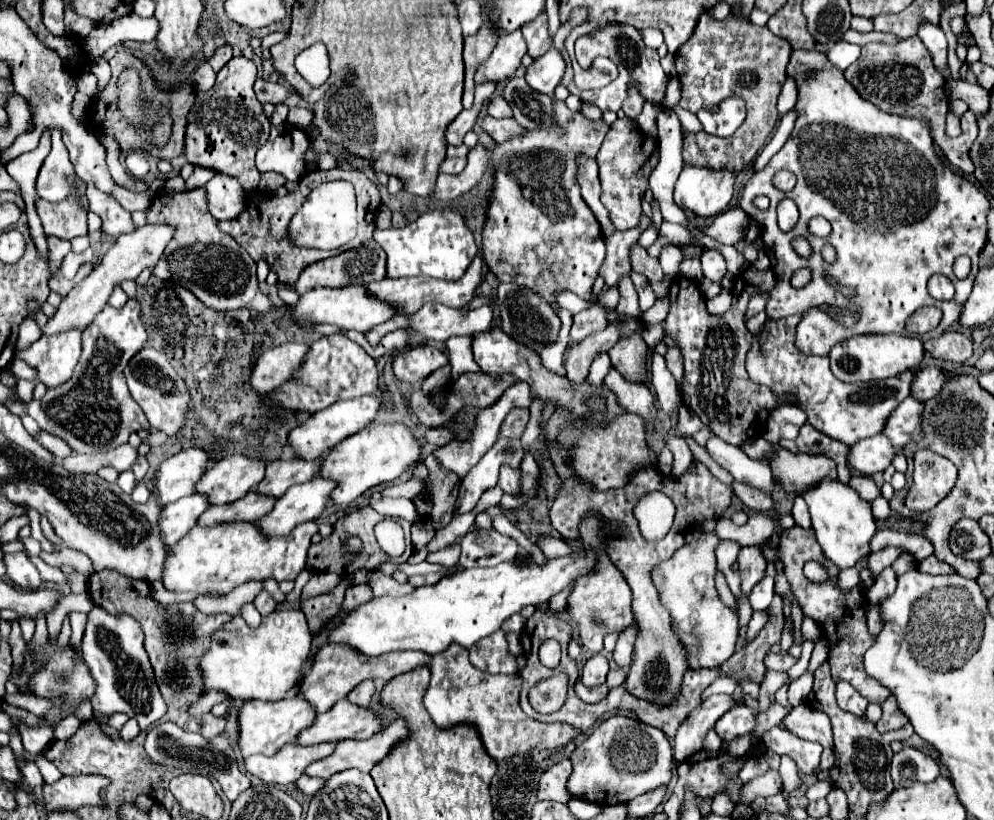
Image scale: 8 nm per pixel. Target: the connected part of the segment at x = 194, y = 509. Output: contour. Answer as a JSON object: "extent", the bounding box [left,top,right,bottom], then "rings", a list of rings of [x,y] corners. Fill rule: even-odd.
{"extent":[159,493,209,547],"rings":[[[197,493],[165,505],[159,517],[165,545],[173,547],[177,541],[181,541],[185,533],[197,525],[197,519],[207,507],[209,501],[205,499],[205,495],[197,495]]]}

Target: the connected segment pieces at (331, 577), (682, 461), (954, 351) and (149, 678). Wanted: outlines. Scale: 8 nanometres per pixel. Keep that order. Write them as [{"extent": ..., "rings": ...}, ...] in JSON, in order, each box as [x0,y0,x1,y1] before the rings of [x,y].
[{"extent":[301,573,341,601],"rings":[[[315,573],[315,575],[307,581],[307,585],[303,587],[303,591],[301,591],[301,601],[303,601],[303,599],[311,599],[311,597],[315,597],[315,595],[319,595],[319,593],[329,593],[331,589],[337,587],[339,581],[341,581],[341,577],[335,575],[335,573]]]},{"extent":[665,435,693,477],"rings":[[[665,435],[665,441],[667,441],[667,447],[671,449],[675,461],[673,461],[673,477],[679,477],[691,463],[693,459],[693,453],[689,449],[689,445],[685,443],[683,437],[667,437]]]},{"extent":[923,331,973,363],"rings":[[[945,331],[937,339],[929,339],[923,343],[925,351],[929,351],[935,359],[965,363],[973,353],[973,341],[969,335],[959,331]]]},{"extent":[81,607,167,729],"rings":[[[93,607],[89,611],[81,651],[83,661],[97,683],[97,691],[91,699],[93,711],[103,715],[125,713],[137,719],[141,729],[151,727],[167,713],[167,705],[155,685],[153,669],[143,649],[143,631],[131,615],[111,615],[101,607]]]}]

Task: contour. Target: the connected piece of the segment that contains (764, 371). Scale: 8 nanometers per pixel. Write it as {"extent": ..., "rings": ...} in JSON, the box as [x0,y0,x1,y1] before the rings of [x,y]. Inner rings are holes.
{"extent":[747,315,913,443],"rings":[[[799,315],[767,321],[757,333],[759,345],[747,355],[747,373],[753,383],[767,385],[773,393],[793,393],[799,405],[807,413],[807,421],[821,433],[841,441],[857,443],[869,435],[877,435],[885,427],[885,419],[893,409],[909,397],[909,387],[913,383],[913,371],[905,371],[893,379],[869,381],[869,383],[843,383],[829,369],[829,357],[805,355],[795,347],[795,332],[800,320]]]}

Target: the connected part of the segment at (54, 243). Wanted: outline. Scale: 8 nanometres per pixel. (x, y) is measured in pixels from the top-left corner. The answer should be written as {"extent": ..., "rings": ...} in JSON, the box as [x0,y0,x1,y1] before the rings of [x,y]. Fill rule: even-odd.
{"extent":[47,237,71,279],"rings":[[[47,237],[49,241],[49,249],[51,249],[51,259],[49,259],[49,279],[53,277],[53,271],[57,271],[64,257],[71,251],[71,243],[67,240],[55,239],[55,237]]]}

